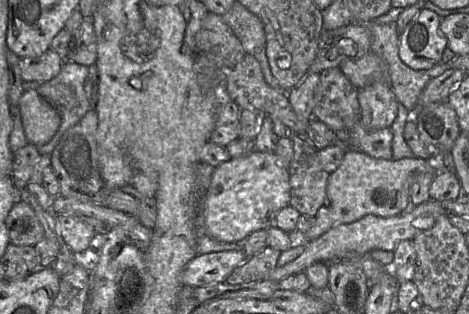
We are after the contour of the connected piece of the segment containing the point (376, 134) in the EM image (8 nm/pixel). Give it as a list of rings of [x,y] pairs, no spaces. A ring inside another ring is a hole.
[[[359,121],[350,128],[347,134],[349,149],[357,149],[378,159],[392,159],[393,135],[390,128],[368,131]]]

